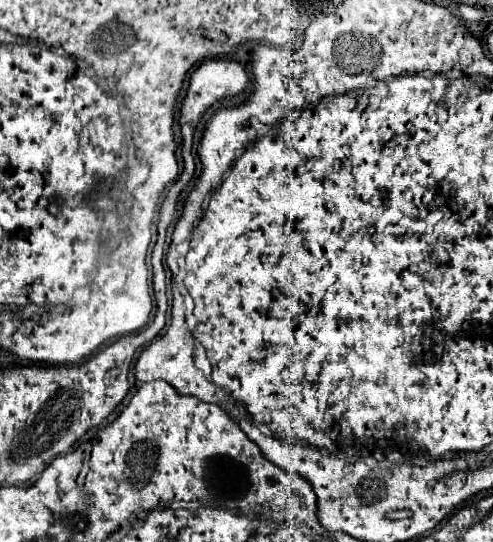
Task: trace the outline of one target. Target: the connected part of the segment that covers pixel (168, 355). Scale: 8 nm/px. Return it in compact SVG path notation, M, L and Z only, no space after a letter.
M173 287L173 309L171 309L171 325L167 333L159 339L155 339L145 351L139 355L135 365L135 377L139 381L151 381L151 379L163 379L169 385L173 385L183 395L193 395L199 401L205 403L217 403L217 385L205 379L205 375L195 367L195 339L185 323L185 305L183 295L177 287Z

